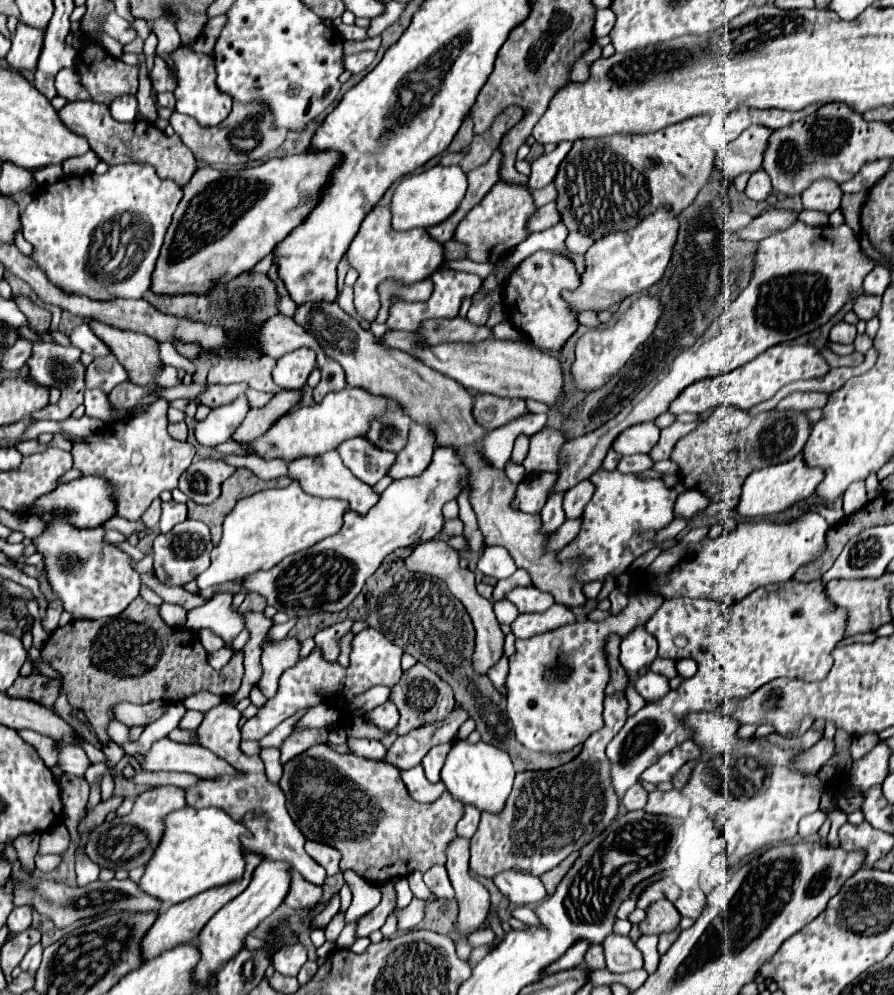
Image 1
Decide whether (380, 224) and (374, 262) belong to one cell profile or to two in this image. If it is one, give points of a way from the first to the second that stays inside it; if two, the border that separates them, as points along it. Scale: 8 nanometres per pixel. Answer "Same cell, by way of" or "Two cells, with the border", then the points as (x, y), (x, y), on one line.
Same cell, by way of (383, 245)

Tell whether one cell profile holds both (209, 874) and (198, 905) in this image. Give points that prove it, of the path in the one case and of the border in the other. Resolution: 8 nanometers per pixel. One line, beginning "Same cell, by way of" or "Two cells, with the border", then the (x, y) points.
Two cells, with the border (171, 907), (173, 904), (179, 904), (179, 902), (193, 898), (193, 896), (210, 891), (211, 888), (236, 883)

